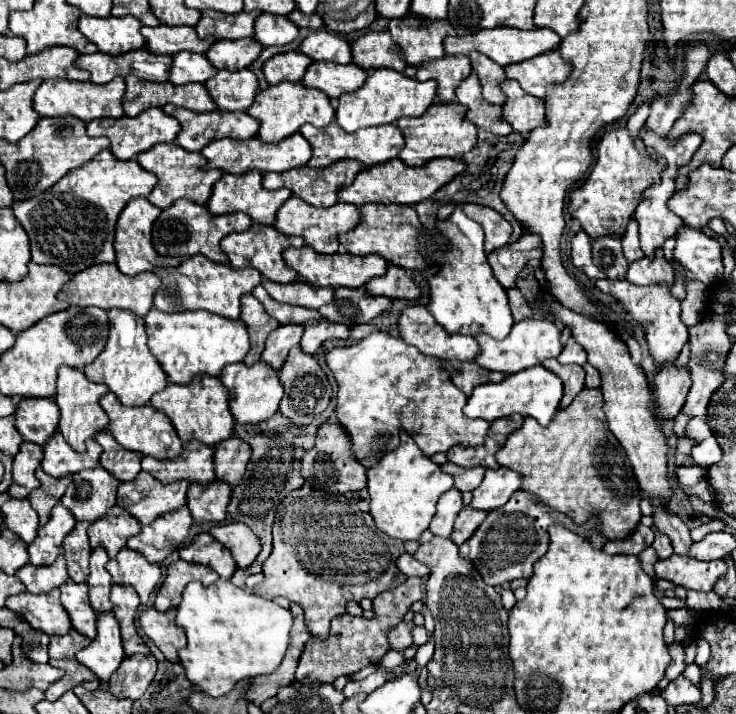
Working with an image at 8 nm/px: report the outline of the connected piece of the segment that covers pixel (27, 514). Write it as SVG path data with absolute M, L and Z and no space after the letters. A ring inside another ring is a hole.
M9 499L1 507L3 512L3 524L5 528L13 530L15 534L21 536L25 544L31 544L37 536L39 528L39 518L35 516L35 510L30 505L28 499Z

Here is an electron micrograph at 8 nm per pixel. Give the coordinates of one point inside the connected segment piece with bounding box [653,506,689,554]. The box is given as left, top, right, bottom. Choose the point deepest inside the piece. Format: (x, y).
(669, 523)

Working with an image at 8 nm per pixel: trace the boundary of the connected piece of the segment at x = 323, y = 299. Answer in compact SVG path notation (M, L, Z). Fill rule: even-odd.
M263 280L263 286L271 298L285 304L297 304L317 310L333 300L333 288L315 288L301 280L291 284L275 284L271 280Z

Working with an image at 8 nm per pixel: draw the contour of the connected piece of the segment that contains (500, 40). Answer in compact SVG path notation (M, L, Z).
M491 28L491 30L479 30L475 34L459 36L459 38L447 38L445 40L445 52L447 54L469 54L471 50L483 52L491 60L495 60L499 66L509 66L517 64L529 58L535 58L543 52L551 52L559 48L561 38L551 32L551 28L537 28L537 30L517 30L517 28Z

